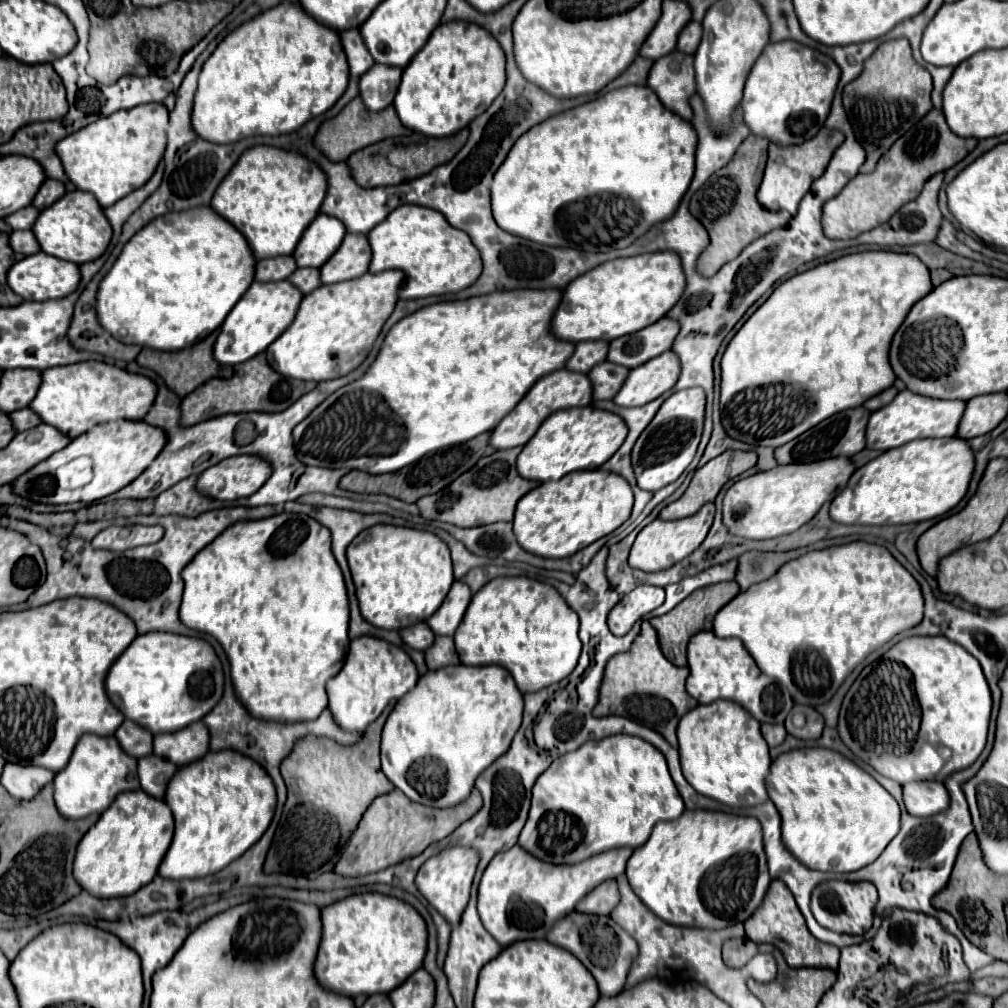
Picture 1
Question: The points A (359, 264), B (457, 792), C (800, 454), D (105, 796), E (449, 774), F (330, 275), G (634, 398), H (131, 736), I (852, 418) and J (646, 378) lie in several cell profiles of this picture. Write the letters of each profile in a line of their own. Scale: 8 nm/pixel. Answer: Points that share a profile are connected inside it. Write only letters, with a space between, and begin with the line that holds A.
A F
B E
C I
D
G J
H

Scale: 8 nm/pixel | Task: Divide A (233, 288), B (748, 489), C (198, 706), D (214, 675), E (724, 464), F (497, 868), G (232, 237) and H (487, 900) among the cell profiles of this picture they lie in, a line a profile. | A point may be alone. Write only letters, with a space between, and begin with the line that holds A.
A G
B
C D
E
F H

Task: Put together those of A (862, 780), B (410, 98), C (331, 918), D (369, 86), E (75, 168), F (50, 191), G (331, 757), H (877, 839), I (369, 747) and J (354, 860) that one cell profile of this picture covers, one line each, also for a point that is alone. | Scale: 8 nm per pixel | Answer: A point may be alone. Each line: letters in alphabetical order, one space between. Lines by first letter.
A H
B
C
D
E
F
G I
J

